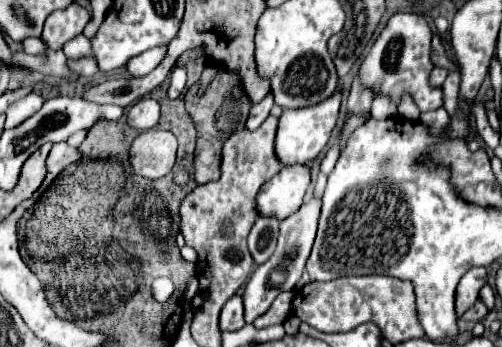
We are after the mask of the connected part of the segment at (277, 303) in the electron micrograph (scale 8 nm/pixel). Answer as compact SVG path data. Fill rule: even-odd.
M288 290L288 292L280 292L276 296L276 300L272 302L272 306L268 308L266 314L262 314L254 326L256 328L266 328L266 326L272 326L272 324L284 324L284 320L292 314L292 300L294 300L294 292Z

